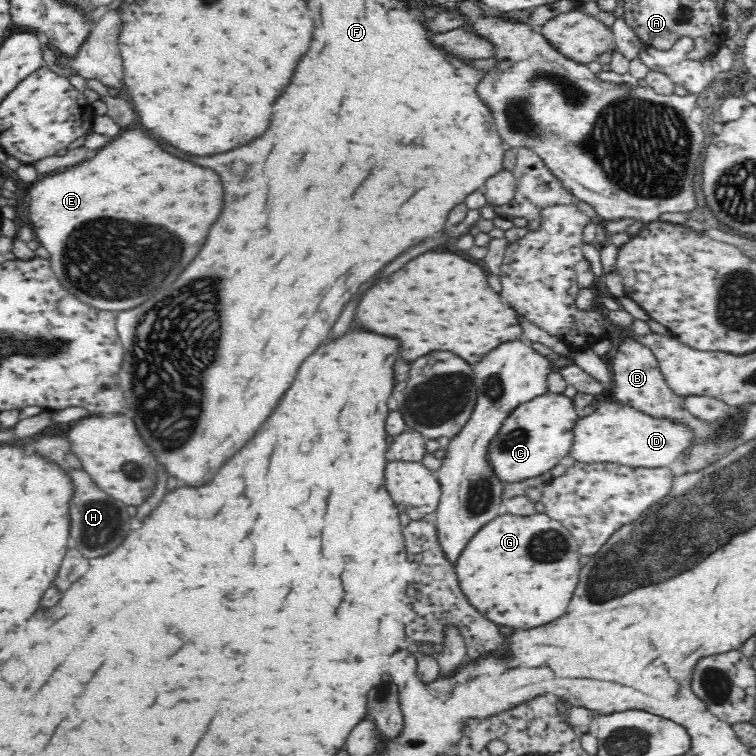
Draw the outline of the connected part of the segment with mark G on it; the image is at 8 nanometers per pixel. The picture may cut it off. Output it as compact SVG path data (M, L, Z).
M503 511L470 538L454 569L461 591L478 612L500 626L528 630L566 614L568 602L578 584L578 572L582 568L578 559L581 556L579 549L572 533L546 513L514 516Z

